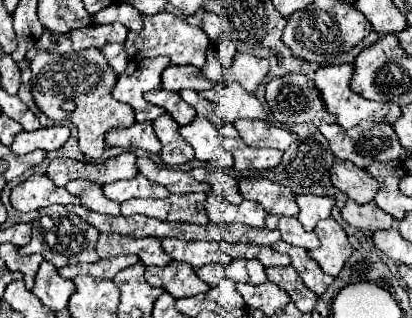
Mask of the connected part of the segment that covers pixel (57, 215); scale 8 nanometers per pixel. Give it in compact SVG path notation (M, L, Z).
M51 205L51 207L39 209L39 215L33 219L31 225L33 225L31 241L25 247L17 249L21 255L39 253L45 261L53 263L57 269L65 267L65 265L97 263L99 261L99 255L95 249L99 231L93 225L89 225L87 221L83 221L79 215L67 211L63 205Z

